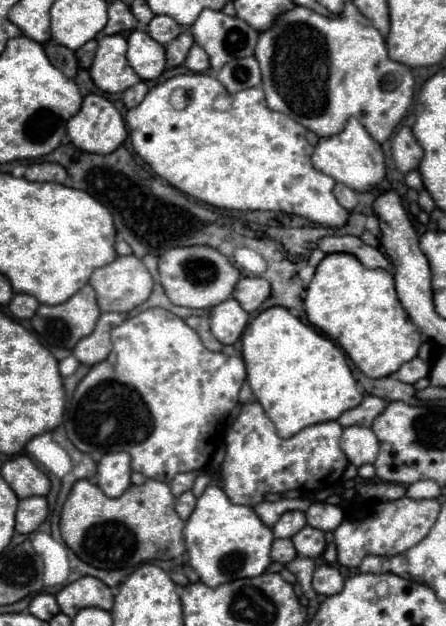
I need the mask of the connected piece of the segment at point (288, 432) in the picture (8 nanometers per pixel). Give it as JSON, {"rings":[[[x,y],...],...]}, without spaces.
{"rings":[[[273,306],[269,310],[263,310],[247,326],[241,342],[243,342],[243,360],[247,366],[249,386],[255,398],[261,402],[267,416],[273,420],[277,434],[281,438],[291,438],[293,434],[315,422],[337,420],[345,410],[359,406],[365,396],[353,377],[343,350],[331,338],[319,334],[313,326],[303,324],[283,306]]]}

